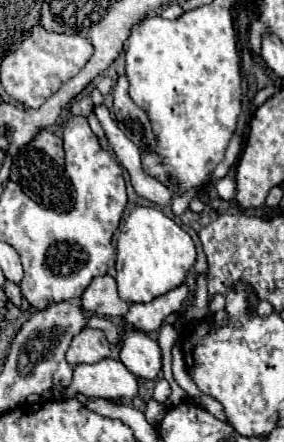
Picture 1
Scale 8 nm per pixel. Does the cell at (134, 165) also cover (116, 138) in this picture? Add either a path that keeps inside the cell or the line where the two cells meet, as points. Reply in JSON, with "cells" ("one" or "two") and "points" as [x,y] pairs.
{"cells":"one","points":[[134,156]]}

